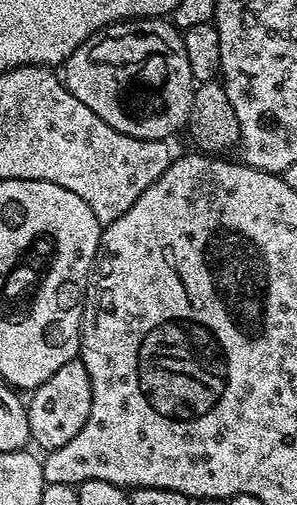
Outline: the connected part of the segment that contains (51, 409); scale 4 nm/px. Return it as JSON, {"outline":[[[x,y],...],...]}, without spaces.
{"outline":[[[76,357],[61,365],[61,369],[57,369],[57,373],[49,377],[49,381],[30,392],[25,403],[31,430],[30,442],[44,447],[44,452],[47,453],[61,449],[61,445],[69,445],[69,441],[73,441],[73,437],[81,433],[92,405],[93,389],[89,369],[85,369],[82,358]]]}

